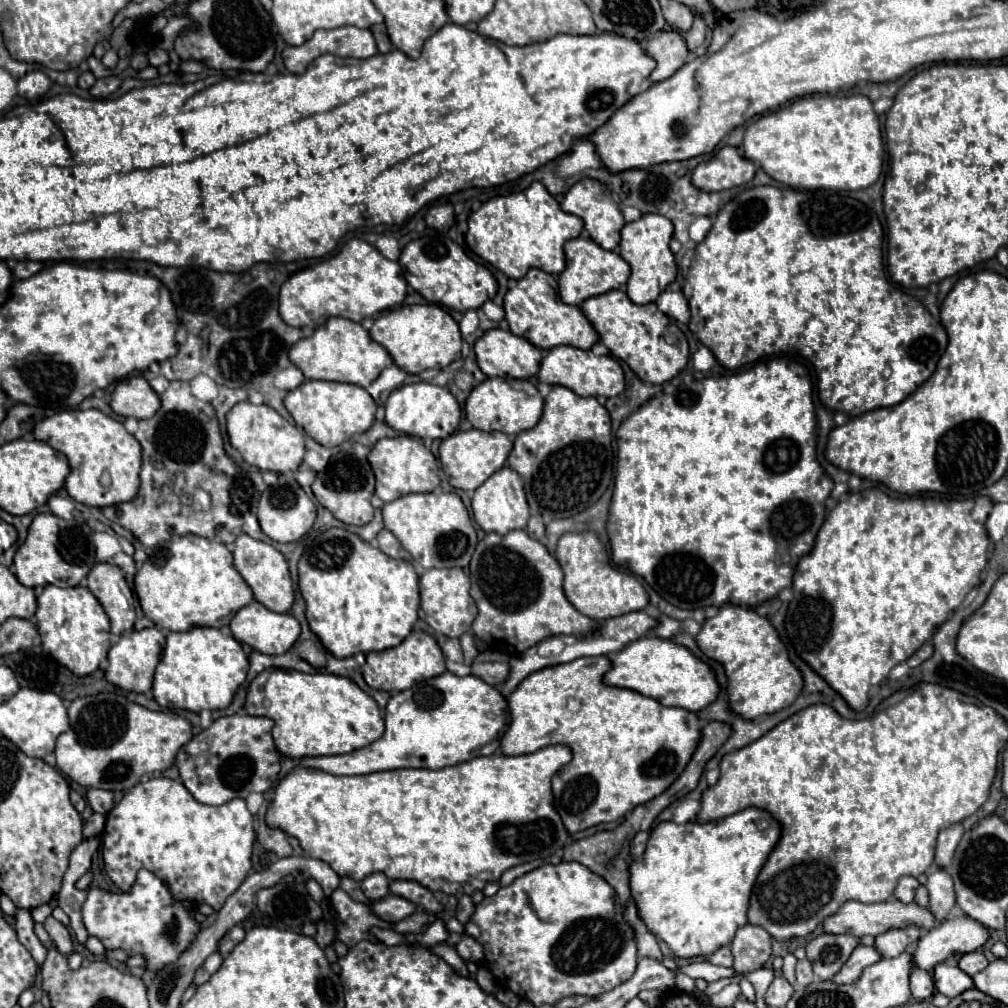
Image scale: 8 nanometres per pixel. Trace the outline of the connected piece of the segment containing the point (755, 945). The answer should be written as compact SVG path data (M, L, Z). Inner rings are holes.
M746 923L730 943L734 955L734 973L750 973L764 967L772 955L772 937L762 927Z

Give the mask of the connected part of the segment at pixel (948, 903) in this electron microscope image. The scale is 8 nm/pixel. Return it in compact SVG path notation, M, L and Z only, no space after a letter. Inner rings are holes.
M934 867L934 871L928 873L926 889L930 893L930 907L932 911L936 911L936 921L944 921L950 909L956 905L952 877L946 869Z

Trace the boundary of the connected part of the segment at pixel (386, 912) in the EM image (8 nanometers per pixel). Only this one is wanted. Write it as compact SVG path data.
M388 895L376 903L372 903L372 911L384 919L384 921L390 921L390 923L398 923L402 921L404 917L412 915L416 909L414 903L410 903L408 899L404 897L396 897L396 895Z

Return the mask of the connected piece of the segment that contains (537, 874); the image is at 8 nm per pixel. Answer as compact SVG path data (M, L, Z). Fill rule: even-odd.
M582 863L542 865L500 887L496 895L484 897L464 925L464 933L484 947L486 967L496 981L536 1007L544 1003L556 1005L560 999L572 995L598 997L628 981L638 965L634 931L624 923L622 907L614 897L616 891Z

